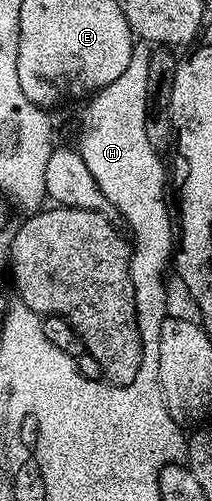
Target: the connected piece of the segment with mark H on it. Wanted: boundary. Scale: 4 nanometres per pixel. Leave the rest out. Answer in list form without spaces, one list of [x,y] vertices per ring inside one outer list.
[[[134,41],[131,50],[131,59],[127,62],[126,70],[115,78],[114,82],[94,93],[81,116],[81,132],[77,149],[82,156],[89,172],[97,182],[99,190],[105,198],[111,200],[118,215],[141,216],[141,250],[135,260],[139,262],[137,276],[140,282],[137,286],[136,296],[136,324],[139,326],[140,342],[145,336],[160,336],[161,324],[168,316],[167,296],[165,282],[167,271],[170,269],[175,254],[175,224],[171,222],[171,214],[165,198],[165,166],[160,158],[160,151],[151,145],[146,130],[146,98],[147,98],[147,69],[150,61],[152,47],[148,41]]]

